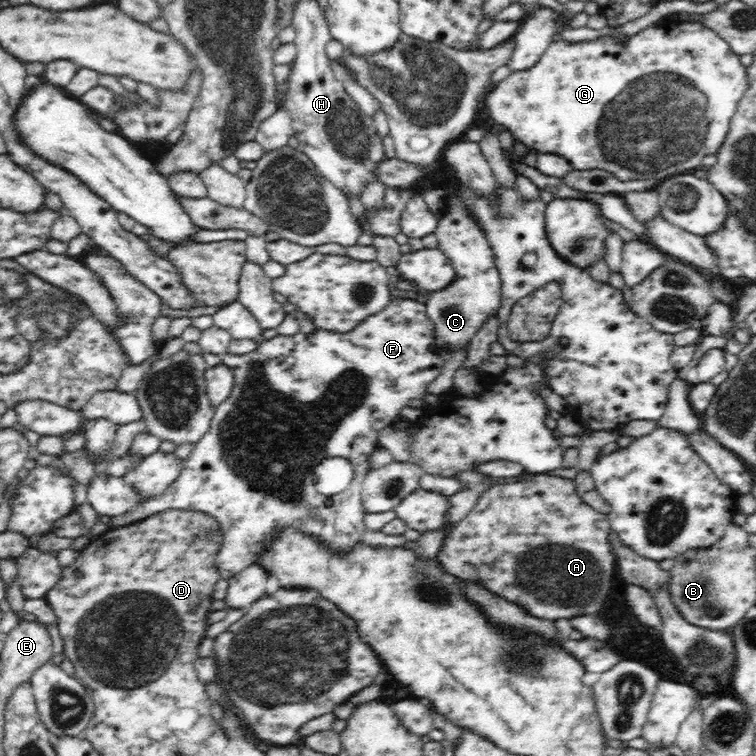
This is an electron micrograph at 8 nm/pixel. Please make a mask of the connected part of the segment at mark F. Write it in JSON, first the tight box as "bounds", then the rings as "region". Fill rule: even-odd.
{"bounds":[109,299,446,580],"region":[[[393,299],[391,304],[388,304],[384,311],[377,313],[375,316],[370,316],[364,320],[356,329],[346,334],[332,333],[330,331],[314,331],[312,334],[304,335],[301,332],[294,334],[294,336],[276,335],[272,339],[266,339],[262,344],[258,345],[253,352],[244,355],[232,355],[230,353],[222,356],[222,364],[232,369],[234,373],[234,388],[230,392],[230,396],[224,400],[220,406],[215,407],[214,416],[211,421],[211,428],[209,432],[195,444],[189,457],[185,459],[184,468],[177,476],[177,479],[170,484],[170,486],[161,494],[151,499],[138,502],[136,506],[132,506],[128,512],[120,514],[120,516],[111,517],[111,524],[109,526],[122,527],[130,523],[134,523],[148,516],[152,516],[158,512],[164,512],[168,509],[178,510],[192,510],[198,512],[205,512],[213,516],[219,524],[219,528],[223,532],[223,544],[220,552],[216,554],[216,567],[218,568],[220,578],[228,580],[236,573],[245,570],[248,566],[254,565],[256,558],[260,556],[260,552],[264,550],[264,540],[272,536],[274,530],[284,528],[284,526],[291,526],[294,530],[300,532],[308,532],[308,536],[316,536],[328,546],[334,554],[346,554],[352,550],[352,546],[356,546],[358,542],[362,542],[364,536],[365,524],[364,505],[361,499],[361,490],[364,478],[370,469],[368,458],[380,446],[377,441],[377,435],[380,430],[384,428],[394,427],[400,422],[400,410],[408,404],[412,398],[423,398],[426,394],[427,386],[436,380],[440,374],[441,368],[444,368],[446,357],[443,352],[437,351],[434,348],[434,333],[432,320],[426,313],[425,304],[420,304],[416,300],[399,300]],[[330,456],[340,456],[340,458],[348,458],[352,462],[354,469],[354,478],[349,486],[334,496],[325,496],[316,492],[314,482],[314,468]]]}

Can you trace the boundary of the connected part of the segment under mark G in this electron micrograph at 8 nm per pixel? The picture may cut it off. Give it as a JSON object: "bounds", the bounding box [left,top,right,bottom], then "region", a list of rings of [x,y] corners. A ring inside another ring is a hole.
{"bounds":[484,20,747,182],"region":[[[675,20],[638,31],[637,34],[628,36],[626,44],[621,44],[617,38],[608,35],[596,38],[596,40],[575,43],[564,40],[552,41],[550,46],[544,51],[544,54],[540,56],[540,60],[532,68],[528,68],[528,70],[514,70],[500,84],[492,86],[484,97],[484,104],[486,104],[486,110],[488,110],[488,114],[490,114],[490,118],[494,120],[495,124],[505,126],[513,134],[516,141],[522,142],[529,150],[538,153],[560,155],[568,160],[572,164],[572,168],[576,170],[607,170],[614,173],[614,176],[620,182],[648,180],[650,178],[664,180],[666,176],[676,176],[676,172],[688,172],[690,168],[698,168],[702,164],[700,160],[704,160],[704,156],[716,154],[719,151],[728,134],[729,125],[736,112],[738,103],[742,100],[742,96],[744,96],[747,88],[747,68],[740,63],[740,55],[730,48],[730,45],[723,37],[718,36],[711,28],[699,22]],[[668,76],[670,76],[670,82],[672,82],[670,92],[666,90],[666,82],[664,84],[656,84],[654,82],[658,78],[666,80]],[[630,82],[634,82],[634,88],[624,90]]]}

